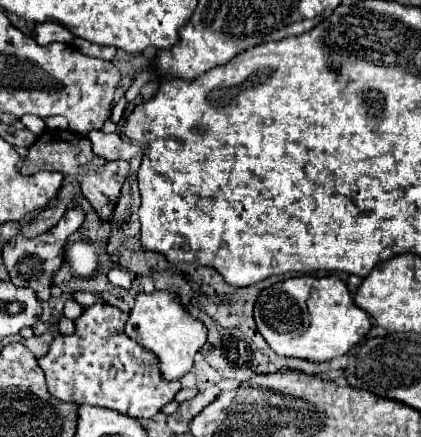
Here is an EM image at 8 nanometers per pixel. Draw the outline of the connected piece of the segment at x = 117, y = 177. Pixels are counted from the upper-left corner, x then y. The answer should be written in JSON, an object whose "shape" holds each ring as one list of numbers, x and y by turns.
{"shape":[[45,130,37,142,29,148,27,158,21,164,21,172,29,174,29,168,37,170,57,170,63,176,71,176,73,182,79,184,83,198,89,200,89,204,99,214,101,222,107,222,113,214,113,208,117,204,121,186,129,174,129,162,117,160,117,162,105,162,103,158,97,158,91,150,89,138,83,138,79,134,73,134,69,130]]}

